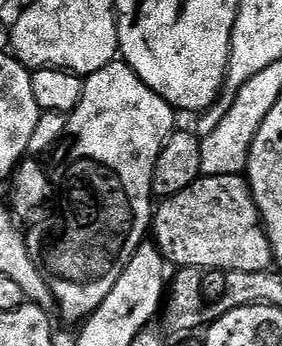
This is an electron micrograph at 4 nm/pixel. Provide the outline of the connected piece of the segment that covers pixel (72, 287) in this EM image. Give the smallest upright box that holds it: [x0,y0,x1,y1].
[26,61,178,321]

